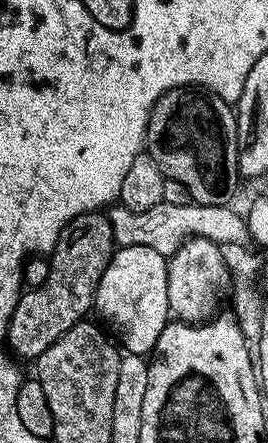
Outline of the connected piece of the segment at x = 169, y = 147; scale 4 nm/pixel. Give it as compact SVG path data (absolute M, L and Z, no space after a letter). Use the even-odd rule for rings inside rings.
M173 87L156 101L146 126L145 150L163 175L180 181L200 205L233 204L238 191L238 116L219 95L198 87Z

